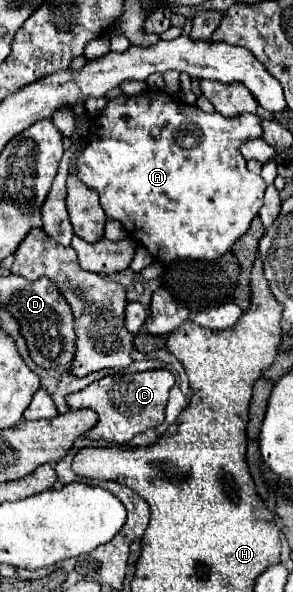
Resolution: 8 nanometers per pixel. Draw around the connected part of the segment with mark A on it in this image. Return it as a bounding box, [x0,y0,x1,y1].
[78,90,266,260]

